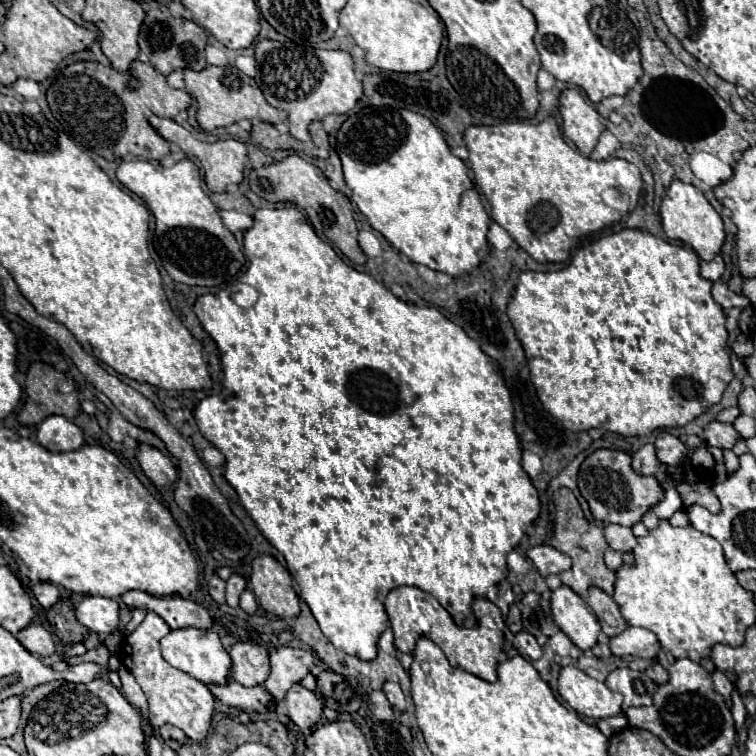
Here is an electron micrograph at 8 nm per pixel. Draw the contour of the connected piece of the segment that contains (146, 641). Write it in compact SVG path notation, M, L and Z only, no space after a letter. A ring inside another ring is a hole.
M148 613L142 625L124 639L118 657L134 675L142 691L146 693L150 705L150 725L154 729L170 723L182 729L192 741L202 741L210 729L210 721L214 713L214 695L204 683L192 679L190 675L184 675L182 671L176 671L172 665L164 661L160 651L160 639L168 633L170 627L164 623L164 619L156 613Z

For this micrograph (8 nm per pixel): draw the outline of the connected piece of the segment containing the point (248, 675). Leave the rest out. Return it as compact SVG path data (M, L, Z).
M236 643L230 649L230 657L232 657L232 679L244 687L256 687L262 685L266 681L266 677L270 675L270 663L268 663L268 651L256 643Z

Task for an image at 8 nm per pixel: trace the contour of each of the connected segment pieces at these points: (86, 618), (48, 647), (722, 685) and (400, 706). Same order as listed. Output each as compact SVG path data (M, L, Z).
M84 597L76 607L76 619L94 633L110 635L118 629L118 603L106 597Z
M28 625L24 631L18 633L18 641L30 653L40 655L40 657L48 657L56 653L56 645L54 645L50 633L42 625Z
M714 671L714 673L712 673L712 679L714 679L714 687L716 687L716 691L720 691L720 693L726 697L726 703L728 703L728 707L730 707L730 705L732 705L732 701L730 701L730 693L732 693L734 685L728 681L728 677L726 677L722 671Z
M384 683L382 691L388 697L388 701L390 701L390 705L394 707L396 713L402 713L406 709L406 697L404 697L404 693L402 693L398 683Z

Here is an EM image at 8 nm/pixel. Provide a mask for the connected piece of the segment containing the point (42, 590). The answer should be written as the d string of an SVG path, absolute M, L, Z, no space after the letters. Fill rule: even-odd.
M38 583L38 585L34 587L34 597L38 599L38 603L40 603L44 609L48 609L48 607L52 607L52 605L60 599L60 591L58 591L58 587L52 585L52 583Z

